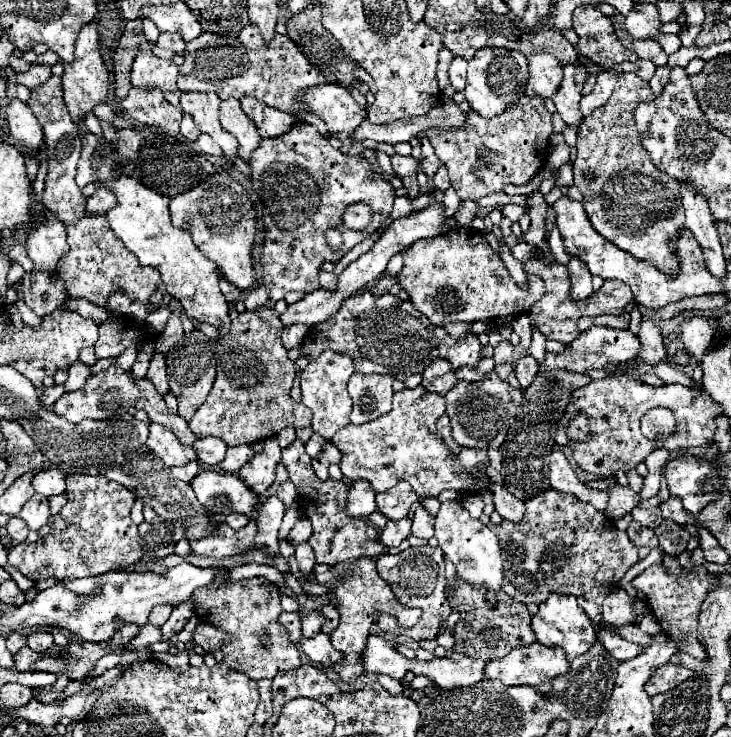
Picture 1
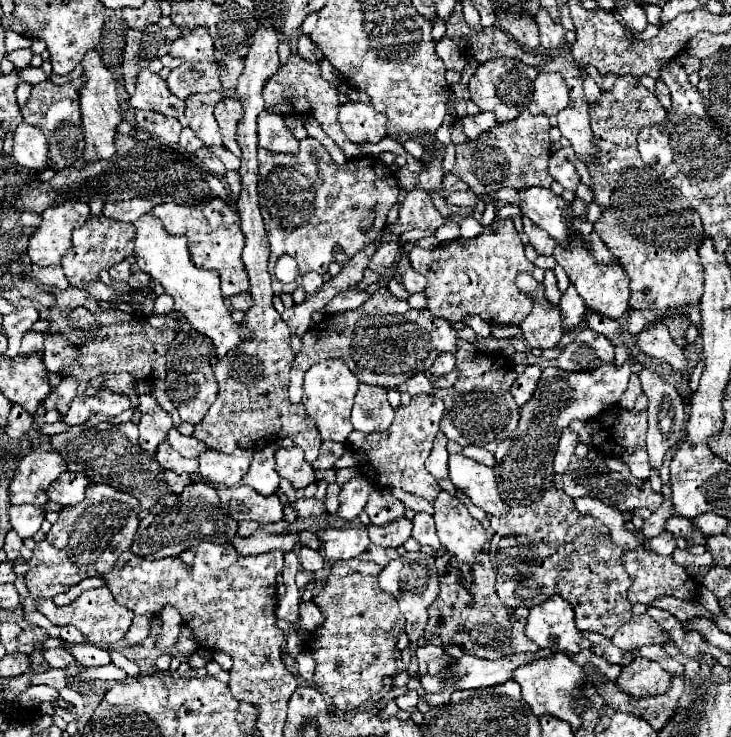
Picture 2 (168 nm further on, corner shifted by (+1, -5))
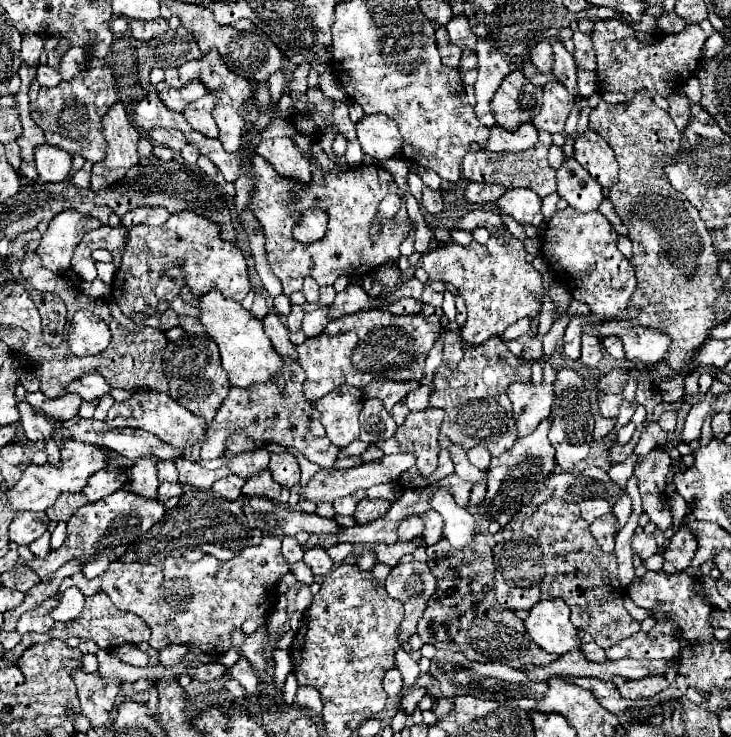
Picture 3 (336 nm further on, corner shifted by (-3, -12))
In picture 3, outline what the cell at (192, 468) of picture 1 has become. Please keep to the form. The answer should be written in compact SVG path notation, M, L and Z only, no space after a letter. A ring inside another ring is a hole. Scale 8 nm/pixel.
M163 482L159 484L159 494L157 494L157 502L163 504L165 500L169 500L171 496L181 496L181 484L169 484L169 482Z

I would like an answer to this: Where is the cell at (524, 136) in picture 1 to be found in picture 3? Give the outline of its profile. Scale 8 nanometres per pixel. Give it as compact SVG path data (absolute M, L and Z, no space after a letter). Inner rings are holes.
M539 132L539 142L531 152L489 152L489 150L479 150L479 152L469 152L463 158L463 176L471 182L487 182L487 184L503 184L507 188L531 188L535 194L541 198L557 192L555 184L555 170L547 164L547 150L551 146L551 134L549 132Z

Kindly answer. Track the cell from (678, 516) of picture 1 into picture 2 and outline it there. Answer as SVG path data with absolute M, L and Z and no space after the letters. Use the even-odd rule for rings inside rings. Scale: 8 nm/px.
M668 485L662 486L663 497L665 497L665 503L653 511L653 515L649 519L645 519L645 525L643 525L643 535L647 539L659 535L661 531L665 531L665 523L669 517L673 517L673 503L671 503L671 487Z

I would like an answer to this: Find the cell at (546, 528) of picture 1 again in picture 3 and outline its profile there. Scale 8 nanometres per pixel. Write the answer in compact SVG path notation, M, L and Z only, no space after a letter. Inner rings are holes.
M551 498L535 516L527 520L511 520L503 530L501 536L505 536L501 542L493 548L495 558L495 596L499 604L507 610L531 610L533 604L541 600L551 598L563 598L571 608L571 622L577 630L589 632L593 640L601 648L611 648L617 642L625 640L627 636L633 636L639 632L639 622L635 622L625 606L625 588L617 580L617 560L615 554L603 554L599 544L595 544L595 538L589 532L589 524L581 518L579 506L569 504L561 498Z

